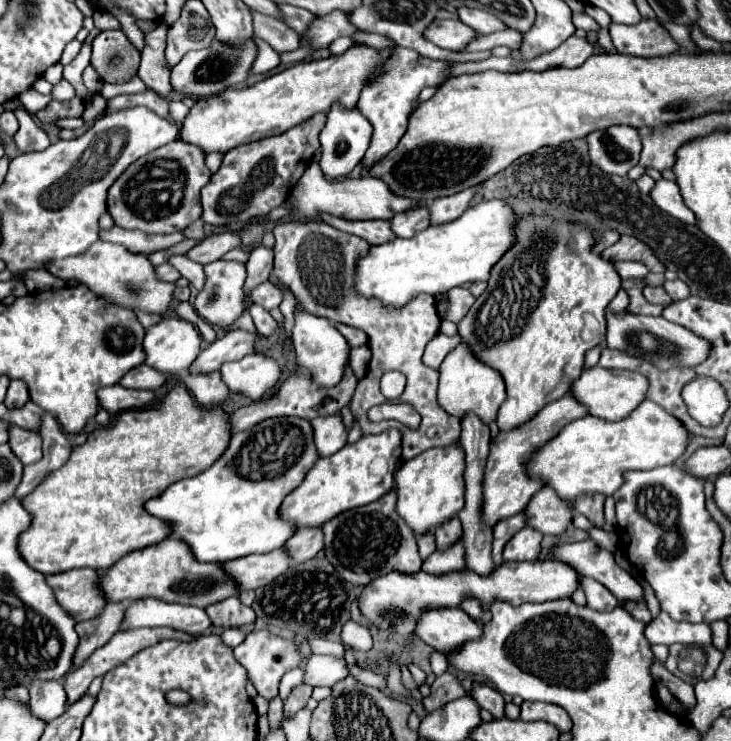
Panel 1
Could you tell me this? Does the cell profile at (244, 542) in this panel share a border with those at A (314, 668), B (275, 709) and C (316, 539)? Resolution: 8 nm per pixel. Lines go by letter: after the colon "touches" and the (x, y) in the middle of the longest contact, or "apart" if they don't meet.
A: apart
B: apart
C: touches (288, 538)

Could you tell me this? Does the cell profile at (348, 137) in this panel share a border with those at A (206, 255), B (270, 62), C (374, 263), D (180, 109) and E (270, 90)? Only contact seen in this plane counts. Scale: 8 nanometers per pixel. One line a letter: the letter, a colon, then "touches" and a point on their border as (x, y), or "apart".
A: apart
B: apart
C: apart
D: apart
E: touches (341, 104)

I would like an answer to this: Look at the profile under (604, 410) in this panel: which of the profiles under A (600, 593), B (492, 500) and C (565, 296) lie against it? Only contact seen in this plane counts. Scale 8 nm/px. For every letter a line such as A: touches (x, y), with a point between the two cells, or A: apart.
A: apart
B: touches (579, 402)
C: touches (572, 380)

